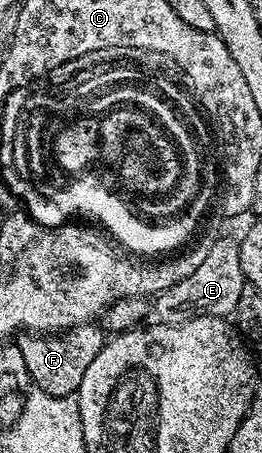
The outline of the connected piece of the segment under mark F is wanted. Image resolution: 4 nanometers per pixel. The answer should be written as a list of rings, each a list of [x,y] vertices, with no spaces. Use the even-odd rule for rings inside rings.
[[[95,322],[59,333],[24,333],[18,339],[31,386],[42,393],[50,393],[50,397],[76,395],[82,385],[82,377],[86,377],[86,369],[94,362],[94,357],[102,353],[105,342],[105,328]]]

